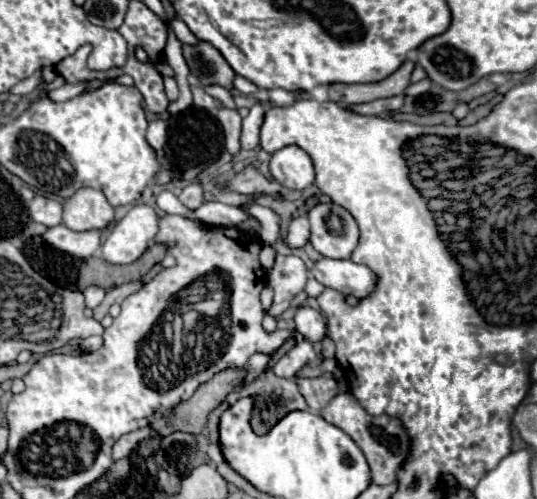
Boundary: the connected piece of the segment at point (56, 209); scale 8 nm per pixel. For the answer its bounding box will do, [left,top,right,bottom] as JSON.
[28,195,62,227]

